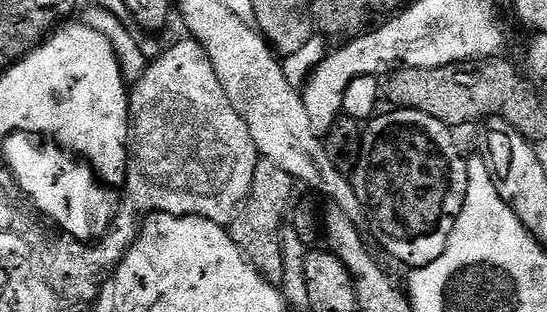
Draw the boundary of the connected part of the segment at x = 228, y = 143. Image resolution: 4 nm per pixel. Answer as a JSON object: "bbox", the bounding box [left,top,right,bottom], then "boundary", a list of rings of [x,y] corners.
{"bbox":[124,36,260,224],"boundary":[[[186,36],[183,42],[170,46],[158,59],[147,65],[144,76],[133,83],[129,91],[130,96],[130,145],[124,171],[124,191],[130,197],[130,202],[138,210],[149,212],[152,208],[164,208],[164,214],[174,214],[178,218],[207,218],[209,222],[229,224],[234,221],[234,215],[242,209],[246,197],[250,195],[252,188],[252,176],[256,172],[256,164],[260,157],[256,144],[252,140],[252,132],[248,132],[248,124],[240,120],[240,112],[232,108],[228,96],[224,92],[224,84],[216,76],[216,68],[212,68],[212,60],[208,60],[208,52],[196,39]]]}

